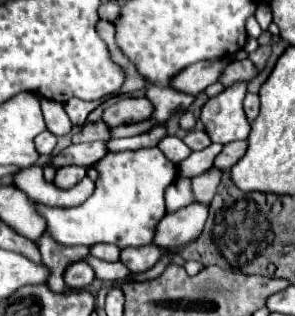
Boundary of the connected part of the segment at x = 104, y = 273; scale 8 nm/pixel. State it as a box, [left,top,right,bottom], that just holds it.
[82,255,130,281]

